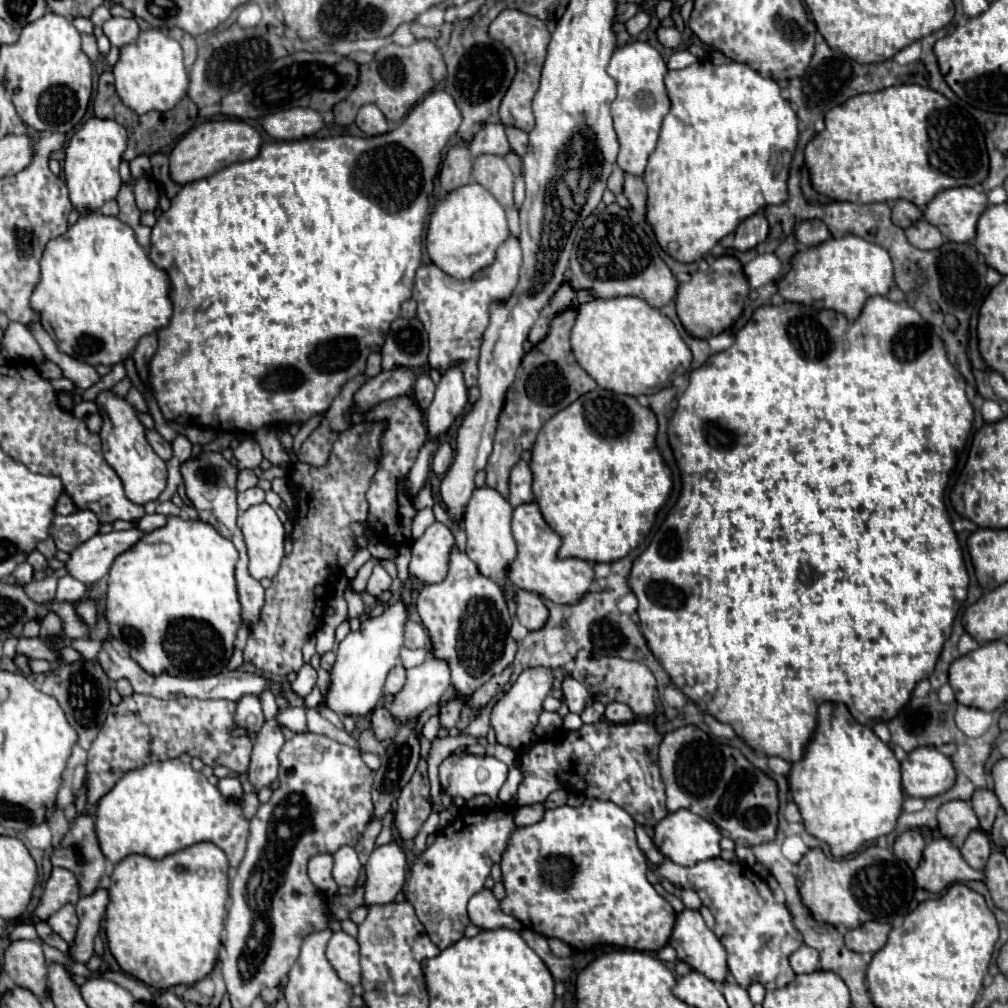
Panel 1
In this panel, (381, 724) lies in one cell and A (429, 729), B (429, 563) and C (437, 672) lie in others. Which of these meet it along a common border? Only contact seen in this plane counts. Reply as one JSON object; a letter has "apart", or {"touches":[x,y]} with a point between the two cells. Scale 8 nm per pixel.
{"A":"apart","B":"apart","C":{"touches":[393,714]}}

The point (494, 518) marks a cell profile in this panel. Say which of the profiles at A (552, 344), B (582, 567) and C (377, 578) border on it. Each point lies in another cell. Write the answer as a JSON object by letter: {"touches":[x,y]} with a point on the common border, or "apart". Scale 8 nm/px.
{"A":{"touches":[496,491]},"B":{"touches":[516,549]},"C":"apart"}

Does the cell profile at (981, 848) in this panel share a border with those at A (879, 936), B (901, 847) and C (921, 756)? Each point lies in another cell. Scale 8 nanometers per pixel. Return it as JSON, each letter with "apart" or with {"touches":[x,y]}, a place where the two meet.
{"A":"apart","B":"apart","C":"apart"}

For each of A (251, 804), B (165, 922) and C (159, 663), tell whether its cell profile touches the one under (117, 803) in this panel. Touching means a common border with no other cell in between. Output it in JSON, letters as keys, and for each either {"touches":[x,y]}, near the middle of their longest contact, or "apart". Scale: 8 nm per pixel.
{"A":{"touches":[241,810]},"B":{"touches":[178,851]},"C":"apart"}

